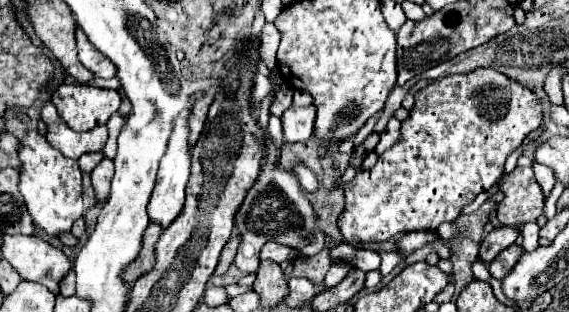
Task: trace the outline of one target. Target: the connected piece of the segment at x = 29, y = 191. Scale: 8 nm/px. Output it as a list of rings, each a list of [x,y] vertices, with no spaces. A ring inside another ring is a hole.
[[[35,131],[27,133],[19,147],[19,157],[23,163],[19,191],[25,199],[29,215],[35,225],[41,227],[47,235],[59,237],[61,233],[71,231],[73,223],[83,215],[83,199],[81,199],[81,169],[77,161],[63,157],[55,147],[47,143],[47,139]]]

